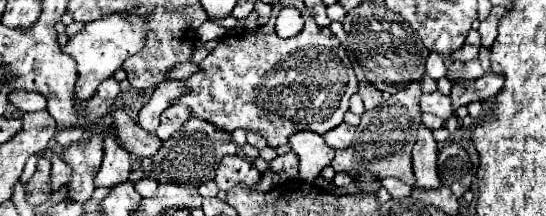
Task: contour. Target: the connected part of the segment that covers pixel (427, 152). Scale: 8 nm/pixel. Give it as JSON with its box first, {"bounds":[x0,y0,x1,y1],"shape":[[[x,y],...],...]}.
{"bounds":[412,123,440,189],"shape":[[[420,123],[418,127],[418,139],[414,143],[412,159],[414,159],[416,187],[418,189],[438,189],[440,187],[440,179],[436,171],[438,143],[432,137],[432,129],[428,129],[424,123]]]}

